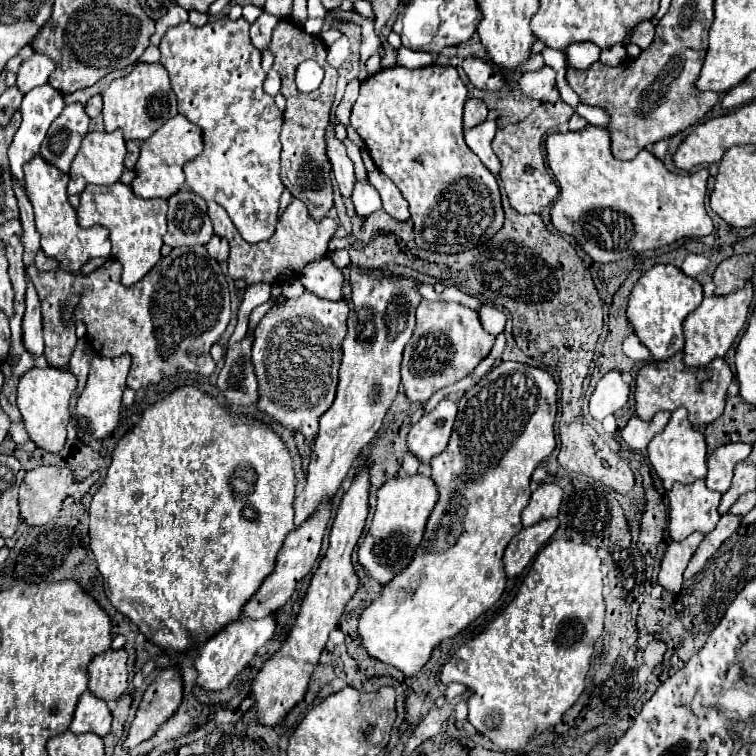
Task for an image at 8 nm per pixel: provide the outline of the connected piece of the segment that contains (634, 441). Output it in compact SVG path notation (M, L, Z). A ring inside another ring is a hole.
M659 412L659 414L655 414L649 422L645 422L645 420L633 416L633 418L627 422L627 426L621 430L621 438L629 444L631 450L635 450L635 452L645 452L647 444L651 442L651 438L665 430L669 418L671 418L669 412Z

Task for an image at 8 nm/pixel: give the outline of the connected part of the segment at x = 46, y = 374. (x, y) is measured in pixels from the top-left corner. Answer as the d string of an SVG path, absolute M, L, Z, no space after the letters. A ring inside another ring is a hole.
M31 368L27 370L17 388L17 406L23 414L23 424L31 436L31 440L47 450L47 452L59 452L67 438L67 422L71 418L69 412L69 398L77 386L77 376L71 370L65 368Z

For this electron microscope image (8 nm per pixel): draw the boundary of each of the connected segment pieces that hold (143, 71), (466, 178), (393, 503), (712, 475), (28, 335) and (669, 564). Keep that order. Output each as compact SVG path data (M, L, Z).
M159 62L137 64L129 76L113 80L103 92L105 130L113 132L115 128L121 128L125 140L145 140L173 116L177 116L177 98L173 96L169 74Z
M391 66L361 82L361 92L351 112L351 126L363 138L375 166L395 182L409 202L411 220L415 224L415 242L423 250L443 254L473 250L491 240L505 222L497 178L485 170L481 160L469 152L463 140L465 102L467 86L453 66L423 66L415 70Z
M415 474L405 478L393 478L385 482L377 492L375 516L365 536L365 542L359 548L359 562L367 570L371 578L375 578L381 586L389 584L397 572L405 570L413 560L417 546L423 542L425 526L433 506L437 504L437 488L429 476Z
M725 444L719 446L707 460L707 488L725 494L733 480L733 470L751 454L751 444Z
M25 274L27 278L27 294L25 294L25 304L27 304L27 310L25 310L25 316L23 316L23 340L25 340L25 348L29 348L29 352L33 352L37 358L43 354L43 328L41 328L41 304L39 304L39 296L37 296L37 290L33 286L33 282L29 280L29 276Z
M695 532L689 538L685 538L683 542L671 542L667 546L667 552L663 556L661 562L661 570L659 570L659 584L669 590L669 592L679 592L683 586L683 572L691 560L691 556L695 554L697 546L701 544L703 534Z

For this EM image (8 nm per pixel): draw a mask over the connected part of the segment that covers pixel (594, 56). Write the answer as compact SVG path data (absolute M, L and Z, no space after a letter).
M573 42L567 46L567 66L569 68L589 68L601 56L601 48L593 42Z

